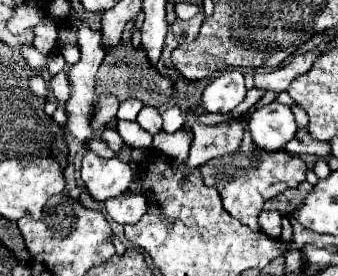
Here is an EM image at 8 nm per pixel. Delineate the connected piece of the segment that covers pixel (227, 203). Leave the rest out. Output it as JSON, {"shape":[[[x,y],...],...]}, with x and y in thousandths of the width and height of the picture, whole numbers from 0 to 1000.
{"shape":[[[734,467],[698,554],[633,569],[592,605],[604,670],[645,678],[663,757],[692,793],[734,815],[746,837],[769,837],[763,779],[775,772],[775,743],[793,721],[828,707],[840,685],[876,685],[905,649],[905,620],[911,605],[882,562],[864,562],[852,547],[769,547],[757,518],[746,518]]]}

